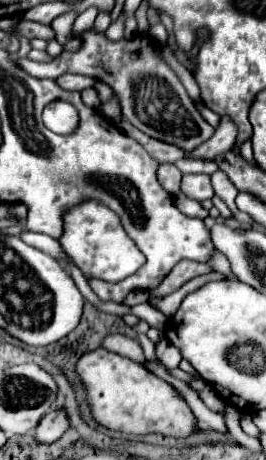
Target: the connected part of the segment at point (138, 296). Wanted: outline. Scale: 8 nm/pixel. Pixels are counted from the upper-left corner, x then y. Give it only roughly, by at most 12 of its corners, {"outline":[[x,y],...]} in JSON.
{"outline":[[148,290],[133,291],[124,304],[133,307],[149,300]]}

